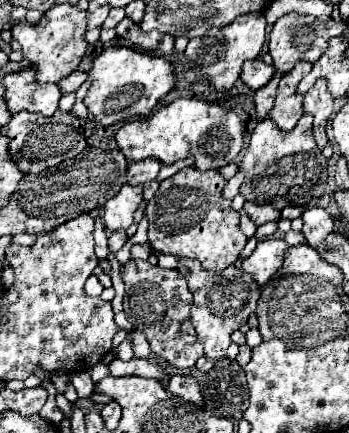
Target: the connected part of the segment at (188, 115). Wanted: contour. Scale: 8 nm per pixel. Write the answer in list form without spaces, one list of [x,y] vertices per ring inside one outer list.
[[[175,100],[145,120],[131,120],[115,134],[119,150],[129,162],[157,158],[161,164],[173,164],[181,158],[195,156],[195,168],[221,168],[243,148],[243,124],[231,110],[205,100]]]

